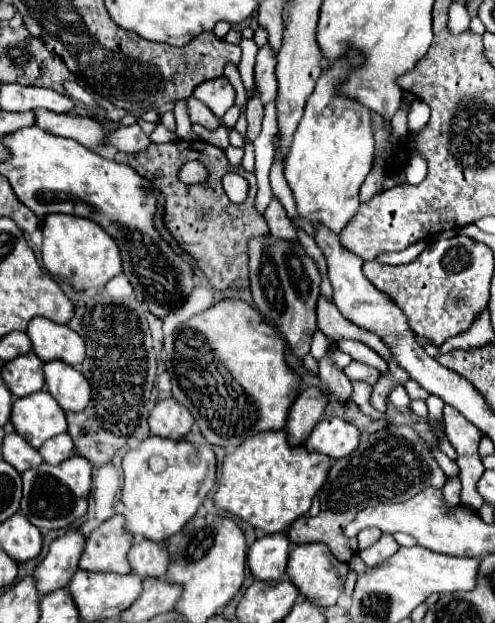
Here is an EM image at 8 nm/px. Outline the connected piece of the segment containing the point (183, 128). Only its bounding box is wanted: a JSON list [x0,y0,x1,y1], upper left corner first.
[173,99,198,141]

